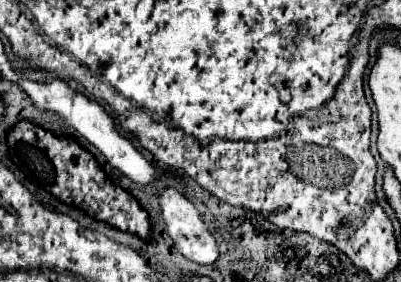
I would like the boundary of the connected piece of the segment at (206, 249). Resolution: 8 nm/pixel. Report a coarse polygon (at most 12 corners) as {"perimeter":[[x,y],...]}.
{"perimeter":[[160,194],[170,238],[188,260],[214,264],[216,240],[186,196]]}

